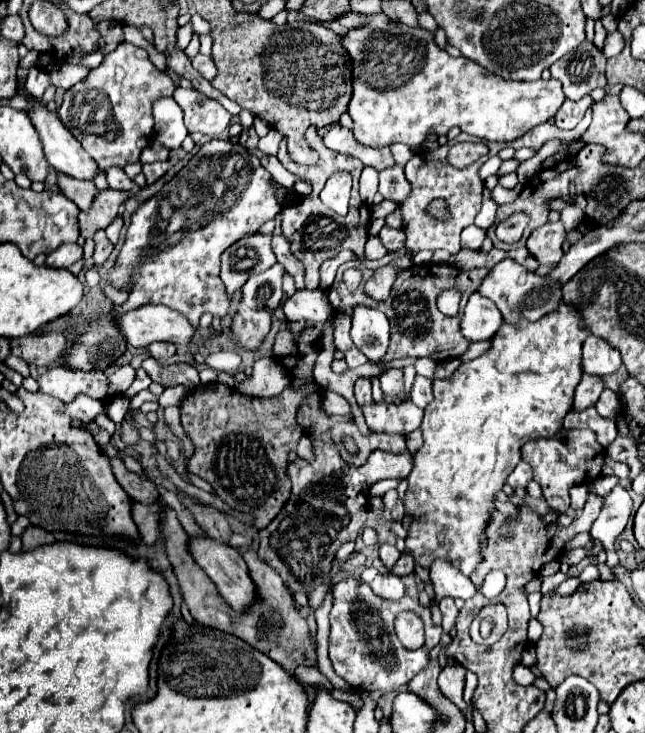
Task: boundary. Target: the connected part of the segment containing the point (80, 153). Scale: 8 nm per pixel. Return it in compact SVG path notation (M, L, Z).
M23 81L17 83L17 93L23 95L31 105L29 109L25 111L31 119L31 123L35 125L35 129L39 131L39 139L43 143L43 153L45 153L45 159L49 161L49 165L65 175L71 175L71 177L77 177L77 179L93 179L95 173L97 173L97 165L95 161L83 151L83 147L79 145L79 141L69 133L69 129L61 123L61 119L57 117L57 113L49 111L47 109L47 103L43 99L37 99L37 97L31 97L27 91L25 91L25 85Z

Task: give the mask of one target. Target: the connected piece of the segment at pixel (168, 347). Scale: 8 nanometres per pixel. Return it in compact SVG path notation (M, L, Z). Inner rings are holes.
M155 341L147 347L149 355L157 361L167 361L171 355L175 355L175 345L167 343L167 341Z

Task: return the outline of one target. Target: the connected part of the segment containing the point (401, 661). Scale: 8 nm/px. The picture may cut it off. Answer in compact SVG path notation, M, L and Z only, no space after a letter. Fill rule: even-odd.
M347 579L333 587L333 609L331 609L331 635L329 635L329 657L337 675L341 675L349 685L361 691L381 691L397 693L405 687L423 667L429 663L429 651L439 645L441 627L433 625L431 611L421 607L417 599L403 597L401 601L387 603L379 599L371 589L367 589L359 579ZM413 611L425 623L425 645L415 651L407 651L395 635L393 621L399 613Z

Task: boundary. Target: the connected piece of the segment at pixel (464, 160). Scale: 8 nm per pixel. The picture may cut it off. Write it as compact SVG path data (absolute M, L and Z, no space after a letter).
M459 143L455 147L449 149L447 159L455 165L455 167L467 167L473 161L477 161L481 155L487 155L487 145L485 143Z

